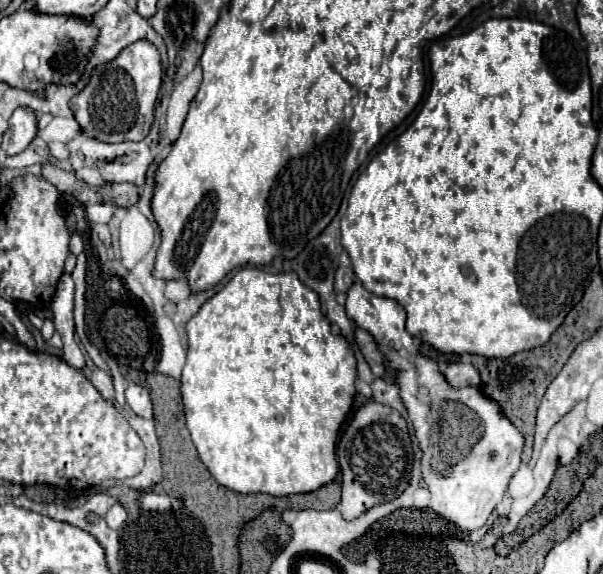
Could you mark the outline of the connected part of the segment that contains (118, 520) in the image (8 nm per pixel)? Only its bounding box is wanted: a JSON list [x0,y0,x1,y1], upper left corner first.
[106,504,126,530]

